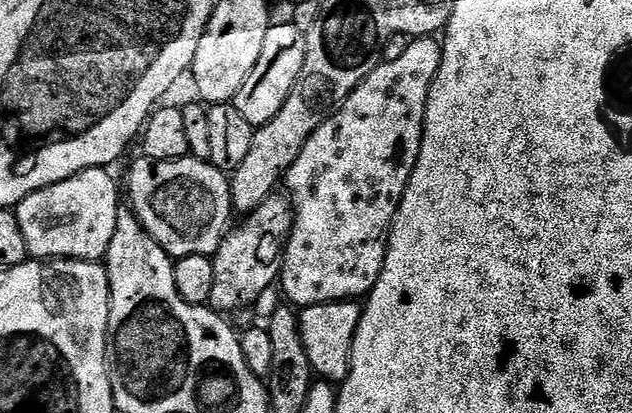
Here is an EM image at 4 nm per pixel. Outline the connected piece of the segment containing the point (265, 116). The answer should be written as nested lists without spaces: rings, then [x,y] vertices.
[[[289,20],[279,23],[278,26],[277,23],[270,25],[267,37],[263,40],[263,52],[259,52],[259,60],[255,63],[255,68],[251,68],[251,76],[243,80],[243,88],[239,88],[232,100],[232,105],[236,106],[247,124],[256,128],[267,124],[277,115],[287,96],[291,96],[295,80],[299,80],[303,72],[304,59],[305,34]]]

